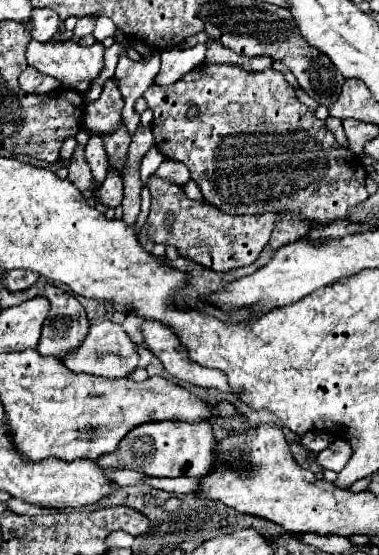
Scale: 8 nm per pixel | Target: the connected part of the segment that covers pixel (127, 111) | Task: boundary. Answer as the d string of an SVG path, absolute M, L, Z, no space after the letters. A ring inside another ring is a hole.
M157 51L151 58L143 60L143 63L130 61L126 53L120 55L114 79L118 79L118 89L124 97L124 127L130 137L134 137L136 129L140 127L140 115L134 111L134 103L154 83L158 71L160 71L160 53Z

